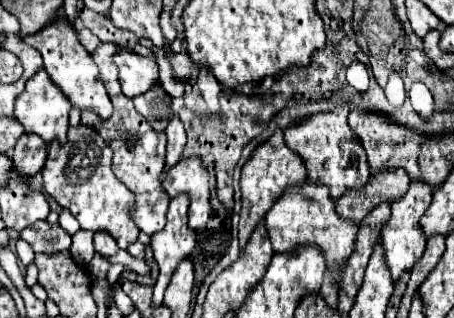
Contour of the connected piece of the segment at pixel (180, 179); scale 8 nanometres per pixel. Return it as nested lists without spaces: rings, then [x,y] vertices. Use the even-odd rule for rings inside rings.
[[[180,158],[164,176],[164,190],[168,196],[176,196],[186,192],[190,196],[190,210],[188,210],[188,226],[192,230],[206,228],[210,216],[210,174],[200,158]]]

